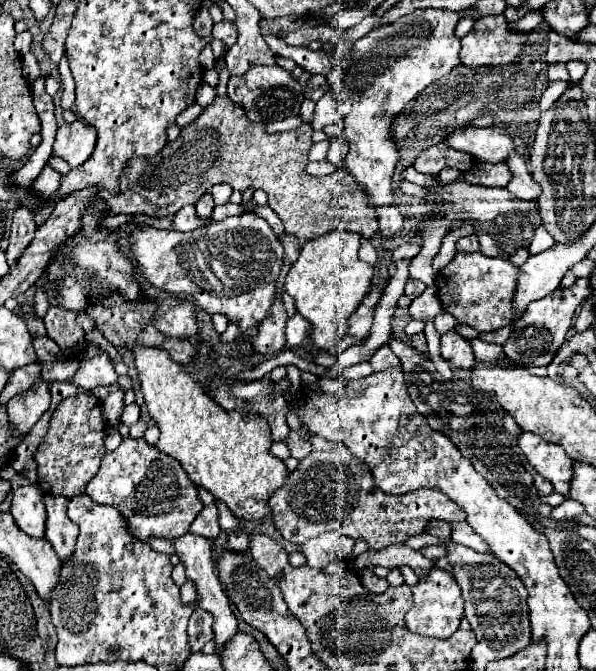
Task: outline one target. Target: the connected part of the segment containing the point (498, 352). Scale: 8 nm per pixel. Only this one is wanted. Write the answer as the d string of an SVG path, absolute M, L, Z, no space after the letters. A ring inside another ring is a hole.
M478 338L469 341L472 343L471 346L477 361L493 363L502 357L502 347L500 347L500 345L484 343L484 341ZM490 347L492 347L492 351L488 351Z

